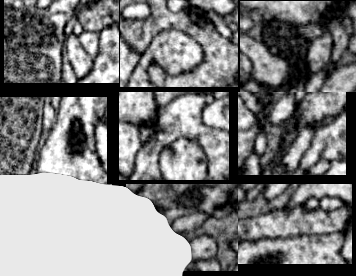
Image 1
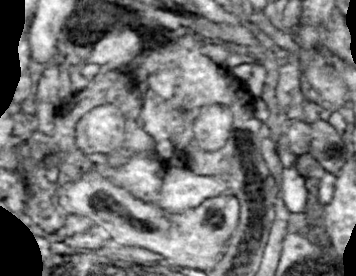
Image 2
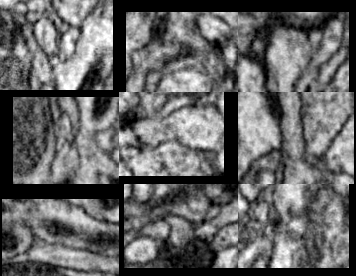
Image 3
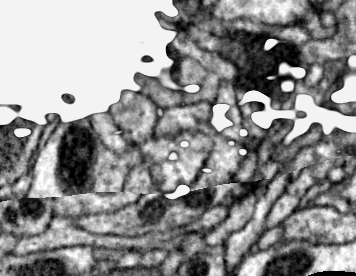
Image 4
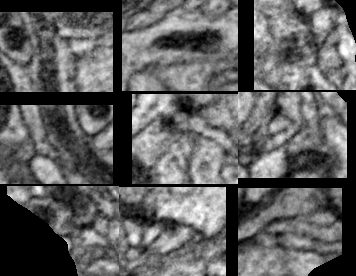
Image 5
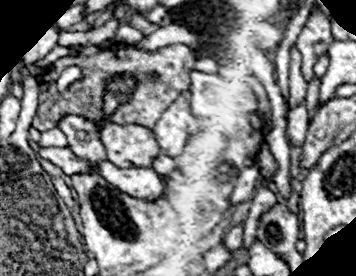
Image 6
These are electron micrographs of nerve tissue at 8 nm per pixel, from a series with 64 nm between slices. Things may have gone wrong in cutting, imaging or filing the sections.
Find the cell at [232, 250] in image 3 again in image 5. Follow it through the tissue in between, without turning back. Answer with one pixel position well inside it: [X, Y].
[89, 236]

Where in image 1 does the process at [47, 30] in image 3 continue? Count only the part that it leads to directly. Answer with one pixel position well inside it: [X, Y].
[82, 64]

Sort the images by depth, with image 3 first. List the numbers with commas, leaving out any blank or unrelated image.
3, 5, 2, 1, 6, 4

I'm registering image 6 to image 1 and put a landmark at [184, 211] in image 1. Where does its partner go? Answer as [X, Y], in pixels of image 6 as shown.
[227, 189]

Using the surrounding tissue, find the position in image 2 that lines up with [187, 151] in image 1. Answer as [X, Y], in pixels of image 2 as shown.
[198, 122]

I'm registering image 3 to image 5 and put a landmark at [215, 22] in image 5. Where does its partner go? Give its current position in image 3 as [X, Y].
[87, 52]

